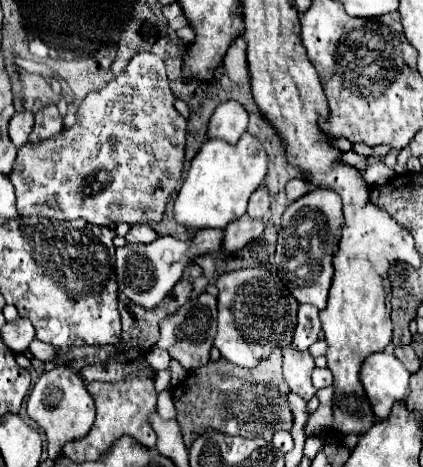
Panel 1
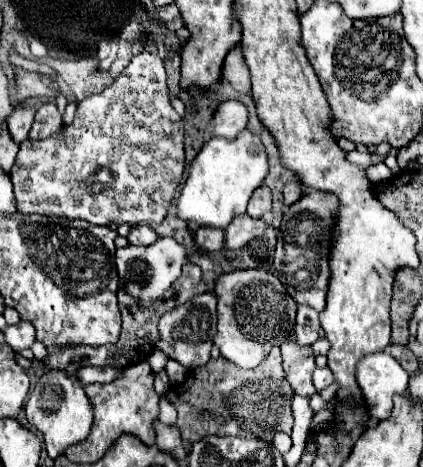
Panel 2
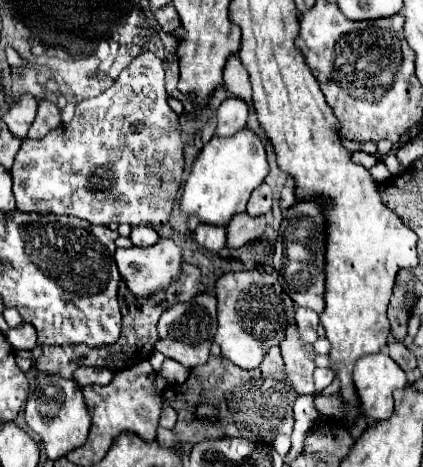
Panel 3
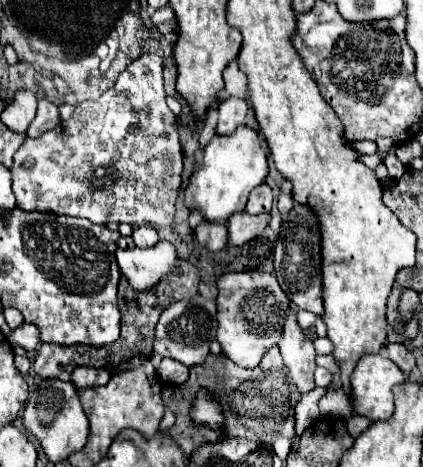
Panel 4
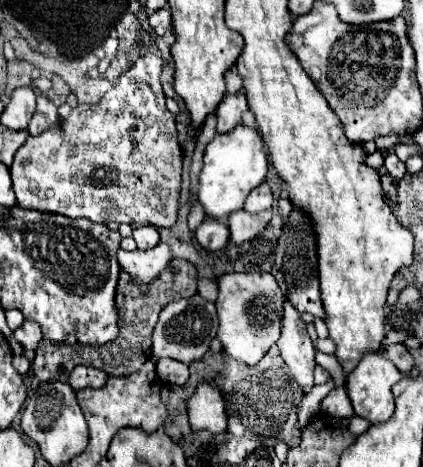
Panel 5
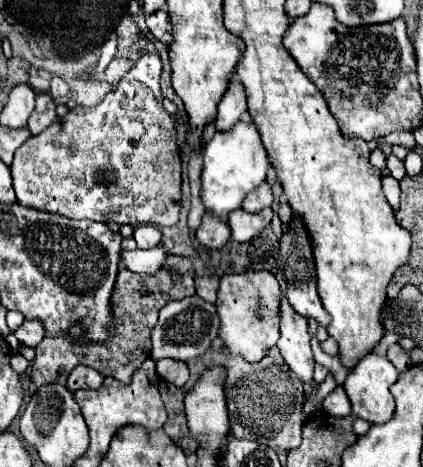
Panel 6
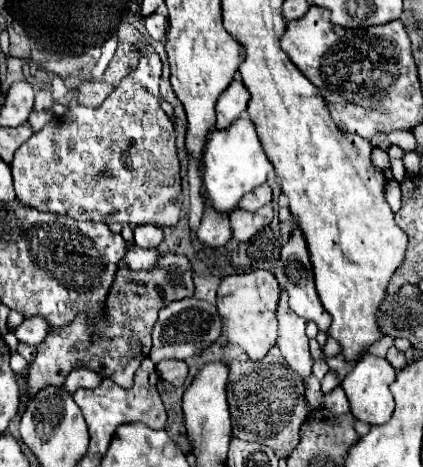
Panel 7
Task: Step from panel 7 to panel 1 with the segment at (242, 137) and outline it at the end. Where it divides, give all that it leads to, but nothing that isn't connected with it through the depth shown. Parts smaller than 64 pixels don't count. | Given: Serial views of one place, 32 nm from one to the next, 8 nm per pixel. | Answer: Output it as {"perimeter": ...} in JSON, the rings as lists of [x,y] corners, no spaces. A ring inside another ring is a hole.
{"perimeter":[[[244,132],[236,144],[226,140],[208,140],[192,160],[188,176],[174,200],[174,218],[190,230],[224,230],[232,220],[246,214],[248,196],[262,184],[266,172],[266,150],[256,136]]]}

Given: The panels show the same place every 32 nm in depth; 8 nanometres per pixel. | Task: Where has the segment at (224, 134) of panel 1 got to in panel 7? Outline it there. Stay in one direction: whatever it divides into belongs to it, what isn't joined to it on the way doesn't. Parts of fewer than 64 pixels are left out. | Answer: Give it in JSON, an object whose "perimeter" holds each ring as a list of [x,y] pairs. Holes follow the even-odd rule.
{"perimeter":[[[236,74],[232,84],[228,86],[228,90],[224,90],[218,96],[218,102],[216,102],[216,116],[218,116],[216,128],[228,128],[232,124],[232,120],[240,118],[240,114],[248,106],[248,98],[250,98],[250,94],[248,94],[246,86],[242,84],[240,76]]]}

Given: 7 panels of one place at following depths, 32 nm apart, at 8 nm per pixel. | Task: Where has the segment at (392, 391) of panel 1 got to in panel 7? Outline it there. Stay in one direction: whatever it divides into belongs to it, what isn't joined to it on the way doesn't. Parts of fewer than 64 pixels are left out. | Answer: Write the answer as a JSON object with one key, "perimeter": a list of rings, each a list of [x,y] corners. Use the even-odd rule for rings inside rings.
{"perimeter":[[[372,354],[362,356],[350,374],[344,376],[344,380],[340,382],[340,386],[344,388],[348,402],[350,402],[350,412],[354,414],[356,420],[362,420],[370,426],[376,424],[386,424],[394,412],[394,398],[388,390],[388,386],[394,382],[396,378],[396,370],[390,366],[390,362],[386,358],[378,358]]]}

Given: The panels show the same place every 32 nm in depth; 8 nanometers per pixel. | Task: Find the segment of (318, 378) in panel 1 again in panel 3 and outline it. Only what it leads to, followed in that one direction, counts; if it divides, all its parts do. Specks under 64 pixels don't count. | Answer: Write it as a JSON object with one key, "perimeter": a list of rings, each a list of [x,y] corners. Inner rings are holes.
{"perimeter":[[[316,368],[314,380],[316,380],[316,390],[324,390],[334,380],[334,372],[328,368]]]}

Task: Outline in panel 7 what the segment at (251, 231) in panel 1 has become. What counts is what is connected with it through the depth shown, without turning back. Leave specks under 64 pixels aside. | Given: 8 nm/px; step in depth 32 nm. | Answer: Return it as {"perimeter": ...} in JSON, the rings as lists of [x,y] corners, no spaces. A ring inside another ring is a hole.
{"perimeter":[[[266,204],[264,208],[256,210],[256,212],[248,212],[248,210],[236,208],[230,214],[230,222],[232,222],[232,230],[234,230],[234,240],[238,240],[238,242],[250,240],[252,234],[264,230],[270,224],[272,216],[274,216],[272,204]]]}

